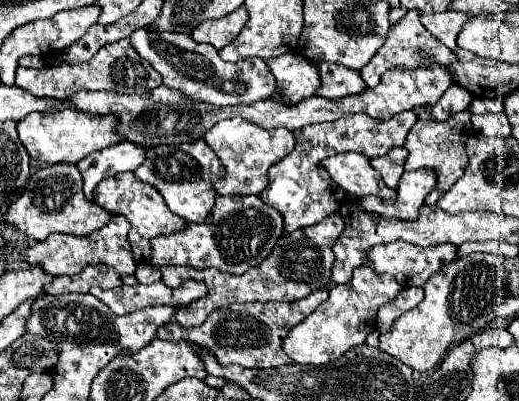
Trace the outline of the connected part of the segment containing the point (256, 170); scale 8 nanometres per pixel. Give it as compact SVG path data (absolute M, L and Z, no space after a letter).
M240 117L220 121L210 131L206 131L204 141L214 149L220 157L222 165L226 167L226 177L216 183L218 195L260 195L262 189L268 185L268 167L286 157L294 149L294 135L292 131L278 127L278 129L264 129L254 123L248 123Z

